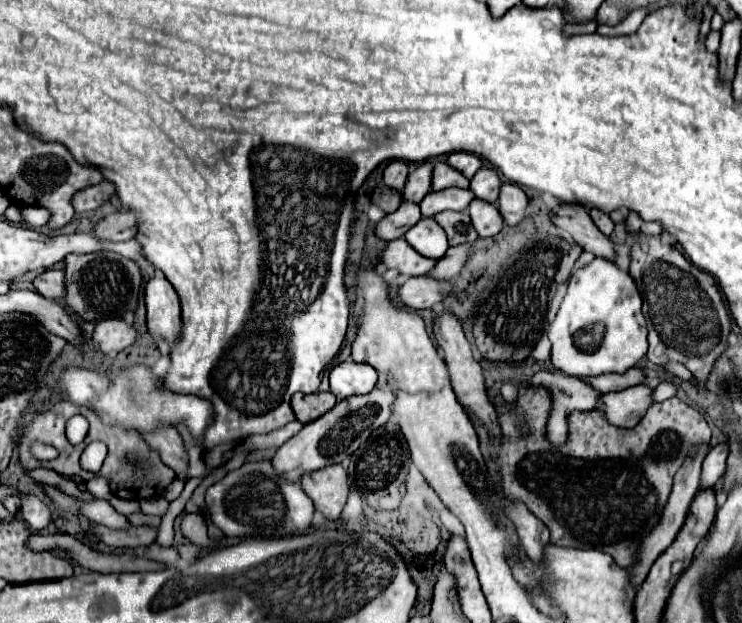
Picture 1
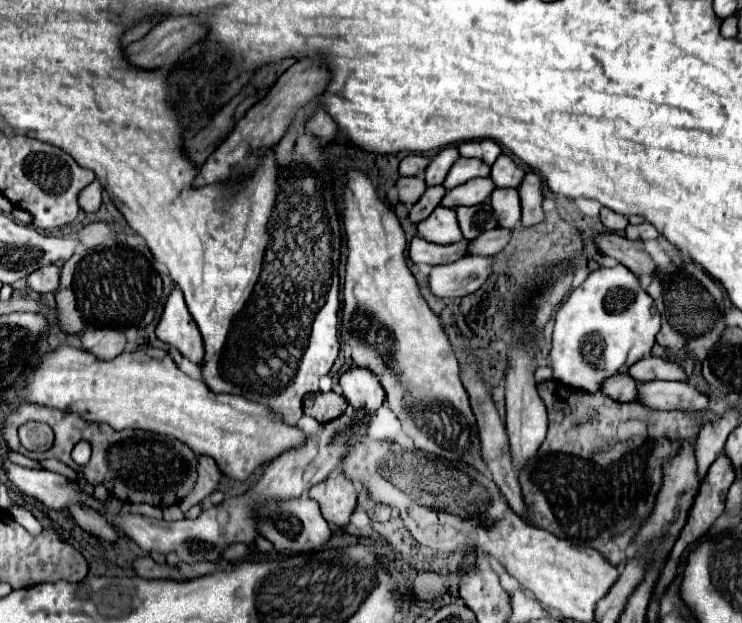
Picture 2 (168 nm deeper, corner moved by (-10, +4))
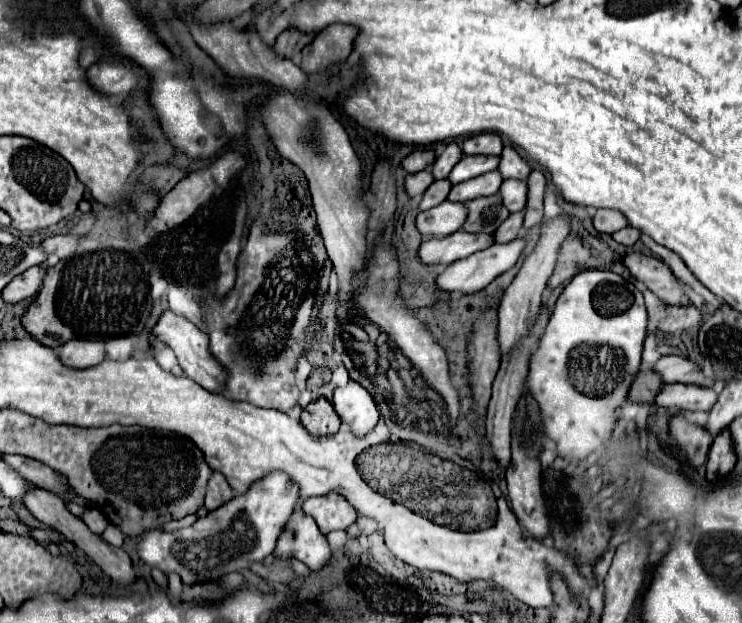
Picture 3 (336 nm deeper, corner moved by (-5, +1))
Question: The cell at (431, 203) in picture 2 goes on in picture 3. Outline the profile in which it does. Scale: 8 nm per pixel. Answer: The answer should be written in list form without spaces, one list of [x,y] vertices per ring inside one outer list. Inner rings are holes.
[[[436,180],[436,182],[432,182],[430,188],[424,192],[418,210],[424,212],[424,210],[430,210],[430,208],[434,208],[436,204],[444,202],[446,196],[448,196],[448,192],[450,192],[450,188],[452,188],[452,184],[450,184],[448,180]]]

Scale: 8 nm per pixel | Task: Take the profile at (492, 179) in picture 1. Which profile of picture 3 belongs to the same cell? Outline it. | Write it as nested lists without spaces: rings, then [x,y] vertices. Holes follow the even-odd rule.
[[[504,146],[500,164],[498,164],[498,172],[504,180],[508,180],[508,178],[526,180],[526,176],[530,174],[530,166],[518,156],[518,152],[512,146]]]

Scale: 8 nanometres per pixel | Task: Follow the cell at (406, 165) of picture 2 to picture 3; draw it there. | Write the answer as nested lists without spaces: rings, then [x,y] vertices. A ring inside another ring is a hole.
[[[414,150],[410,156],[406,156],[402,160],[402,168],[408,172],[408,174],[414,174],[414,172],[420,172],[420,170],[426,170],[432,162],[434,162],[434,150]]]

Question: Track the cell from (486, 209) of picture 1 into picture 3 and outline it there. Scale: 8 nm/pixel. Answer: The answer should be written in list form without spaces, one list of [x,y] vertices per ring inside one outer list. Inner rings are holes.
[[[504,180],[498,194],[502,196],[502,202],[510,214],[520,212],[526,204],[526,182],[524,180]]]

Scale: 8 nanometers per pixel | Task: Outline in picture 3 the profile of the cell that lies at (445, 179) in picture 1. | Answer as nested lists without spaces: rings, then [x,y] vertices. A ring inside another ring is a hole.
[[[462,156],[462,160],[452,168],[448,180],[452,184],[460,184],[464,180],[482,176],[490,170],[498,168],[498,156]]]

